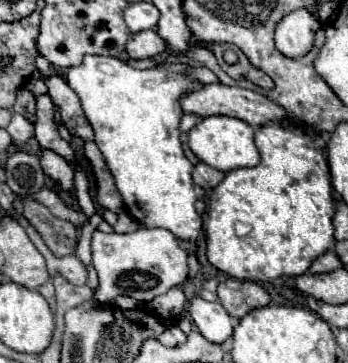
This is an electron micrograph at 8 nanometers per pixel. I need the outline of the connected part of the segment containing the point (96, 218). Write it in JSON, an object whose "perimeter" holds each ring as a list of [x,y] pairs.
{"perimeter":[[[95,213],[90,217],[89,222],[82,228],[82,233],[78,241],[76,255],[85,266],[92,265],[91,238],[92,233],[103,221],[103,217]]]}

